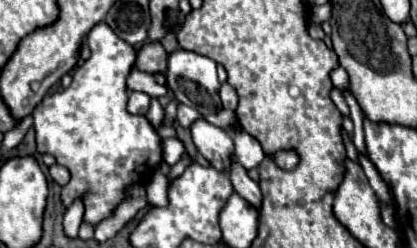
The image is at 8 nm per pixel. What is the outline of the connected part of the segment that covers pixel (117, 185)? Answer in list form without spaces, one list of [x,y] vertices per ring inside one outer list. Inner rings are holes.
[[[104,21],[98,23],[88,33],[88,47],[92,51],[90,59],[84,61],[82,67],[74,71],[72,83],[68,89],[60,93],[46,95],[34,109],[34,129],[36,129],[36,143],[40,153],[50,153],[56,157],[56,161],[72,173],[72,179],[68,185],[62,187],[62,201],[66,207],[76,197],[84,199],[84,221],[96,225],[102,219],[106,219],[112,209],[122,201],[124,189],[128,185],[142,183],[162,161],[162,141],[156,133],[156,129],[144,115],[134,115],[126,111],[126,79],[136,63],[136,51],[132,45],[122,41]]]

